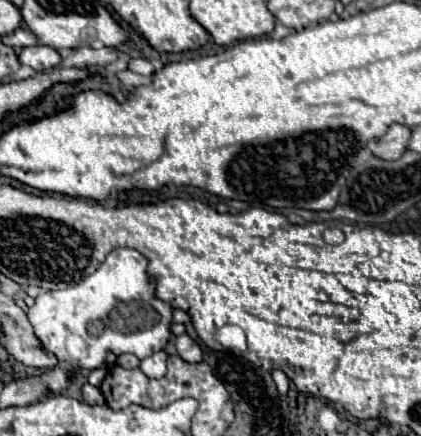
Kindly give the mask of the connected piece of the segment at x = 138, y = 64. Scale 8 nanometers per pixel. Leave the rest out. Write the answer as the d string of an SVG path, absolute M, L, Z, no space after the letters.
M143 57L131 59L131 61L129 61L129 69L135 71L135 73L139 73L139 75L151 75L151 73L155 71L155 67L153 67L147 59L143 59Z

